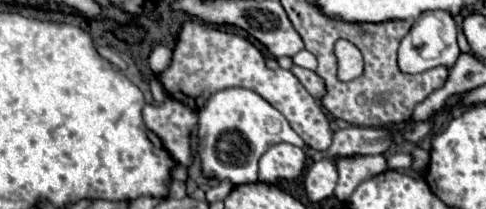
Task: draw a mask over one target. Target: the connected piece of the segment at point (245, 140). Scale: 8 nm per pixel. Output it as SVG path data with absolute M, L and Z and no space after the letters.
M228 87L228 89L216 91L214 95L208 97L208 101L204 103L204 107L198 109L198 115L200 115L200 123L198 123L198 139L200 139L200 143L198 143L198 155L202 159L202 171L204 171L204 175L214 177L218 181L230 179L234 185L258 181L258 159L264 153L264 149L268 149L268 145L286 141L286 143L304 147L304 141L294 133L294 129L284 119L284 115L278 109L274 109L266 99L262 99L252 89Z

